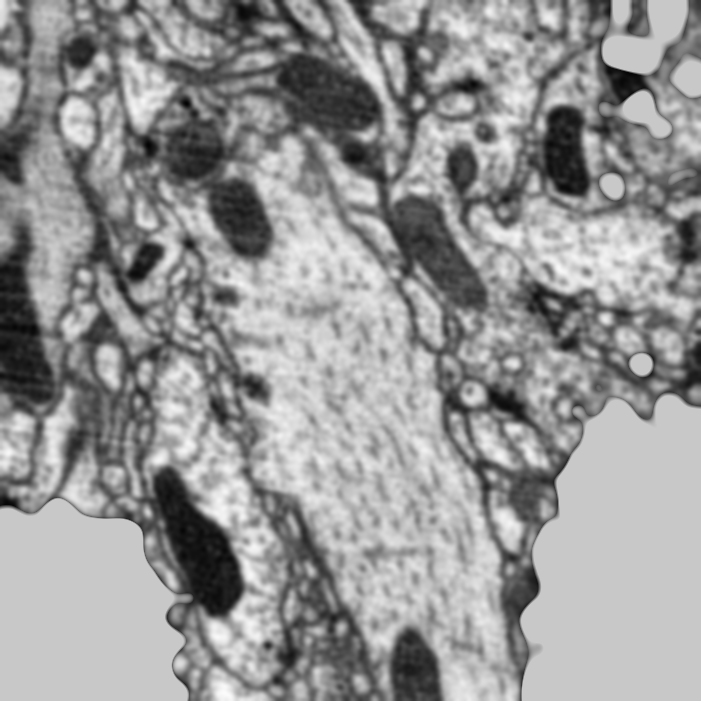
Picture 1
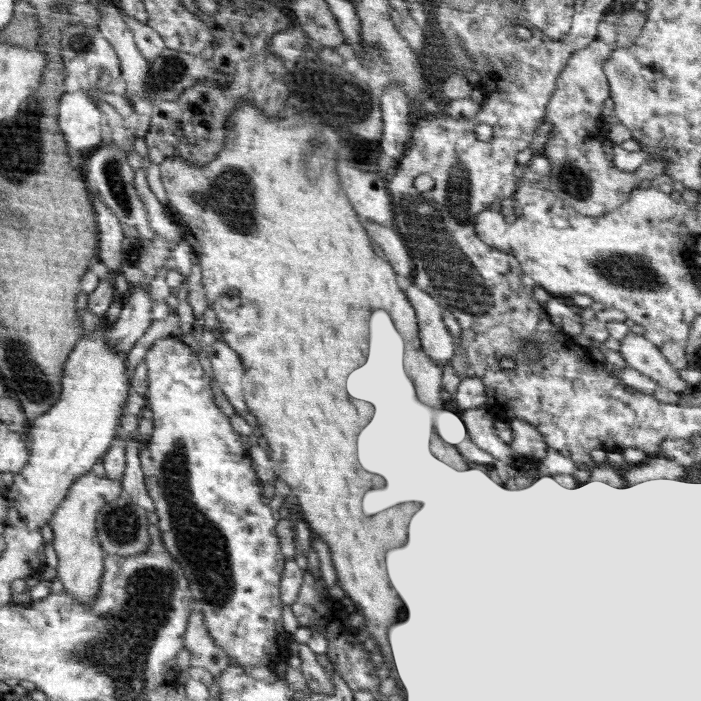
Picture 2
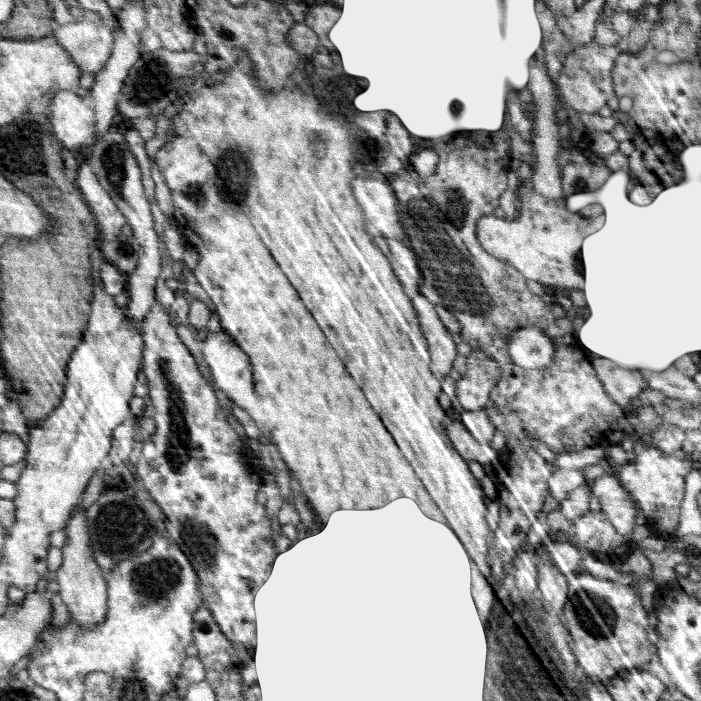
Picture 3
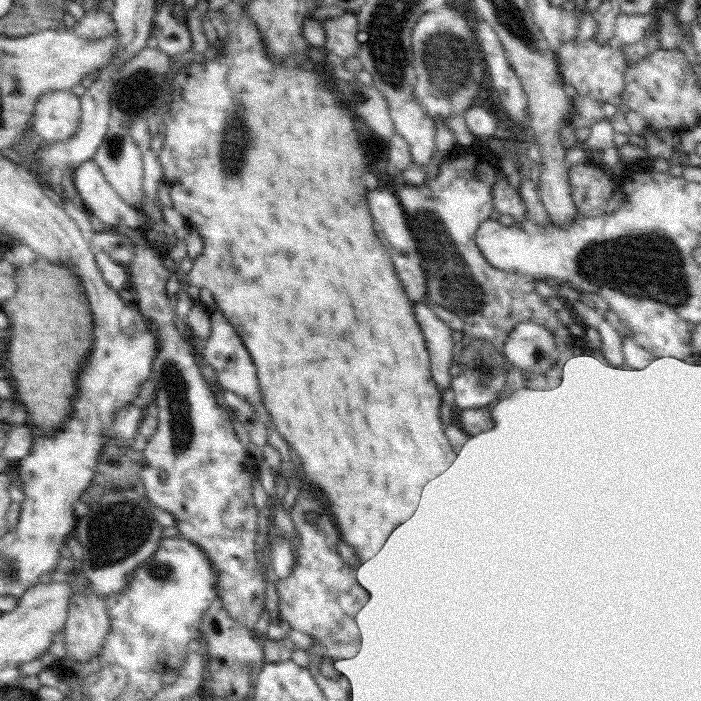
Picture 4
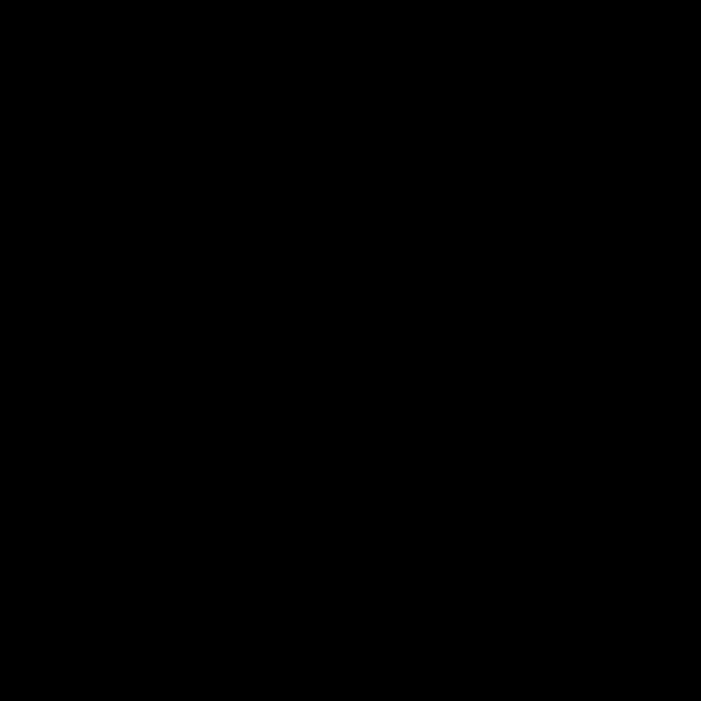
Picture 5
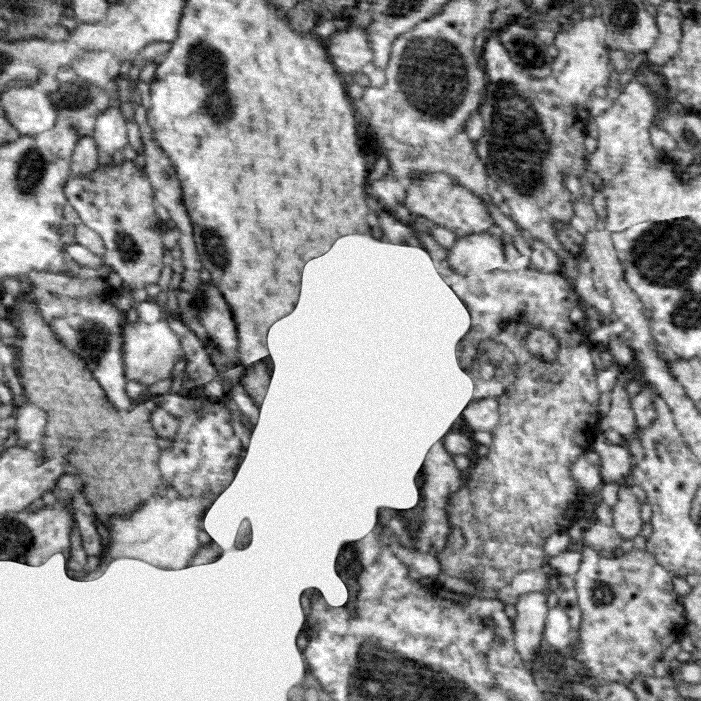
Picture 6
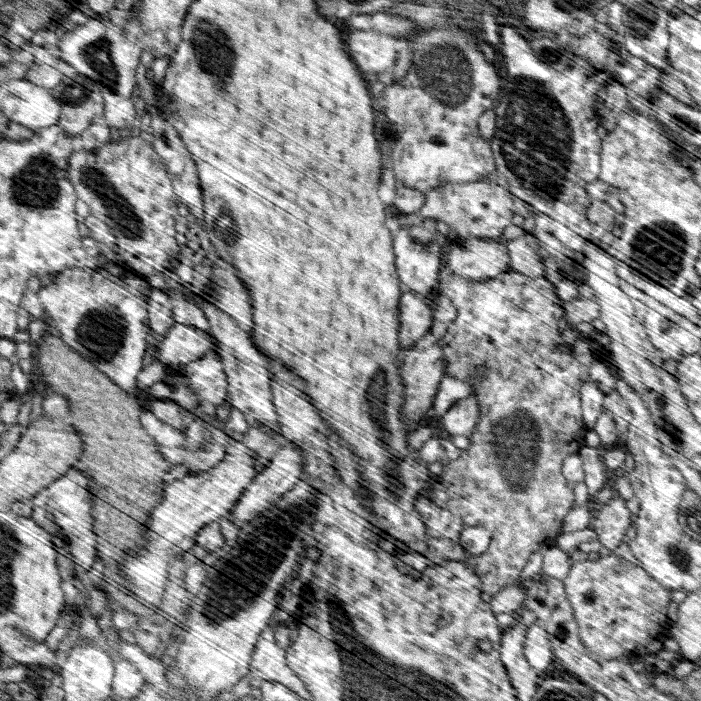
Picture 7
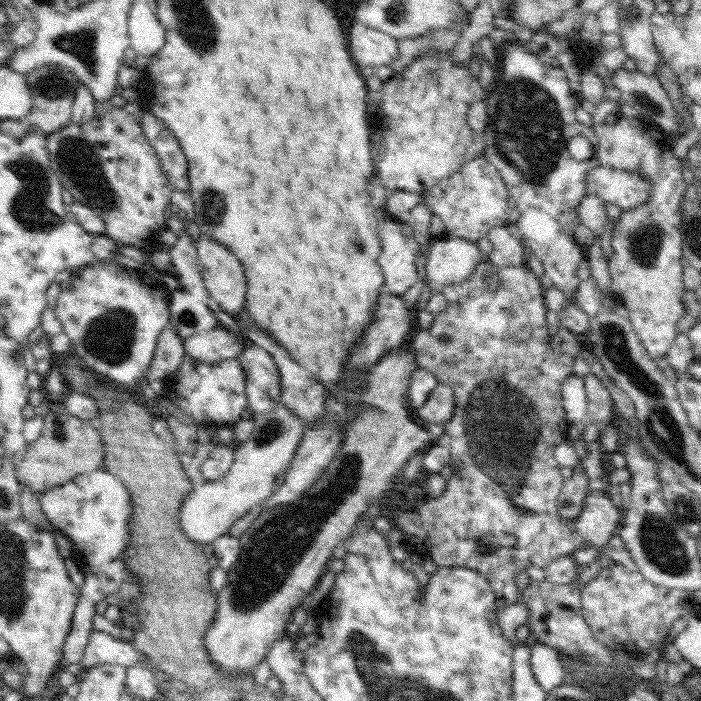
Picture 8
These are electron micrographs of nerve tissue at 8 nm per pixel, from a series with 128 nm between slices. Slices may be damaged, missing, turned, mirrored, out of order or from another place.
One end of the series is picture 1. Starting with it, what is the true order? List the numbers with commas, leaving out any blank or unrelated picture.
1, 2, 3, 4, 6, 7, 8

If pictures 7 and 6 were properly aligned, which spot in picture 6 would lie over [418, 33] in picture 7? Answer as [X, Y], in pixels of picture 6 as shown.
[406, 38]

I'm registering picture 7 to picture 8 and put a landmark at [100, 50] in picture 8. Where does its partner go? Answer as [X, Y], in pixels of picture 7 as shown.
[113, 58]

